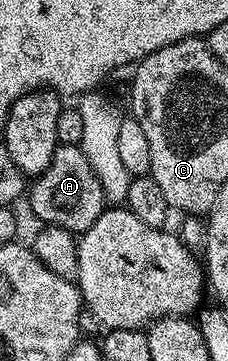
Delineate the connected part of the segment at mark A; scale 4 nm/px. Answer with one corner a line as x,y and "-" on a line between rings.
58,145
57,150
51,156
51,164
39,175
32,179
27,190
29,206
39,223
45,226
58,226
69,230
74,236
85,233
95,220
107,209
107,199
99,184
99,178
95,176
95,168
87,164
87,156
78,146

